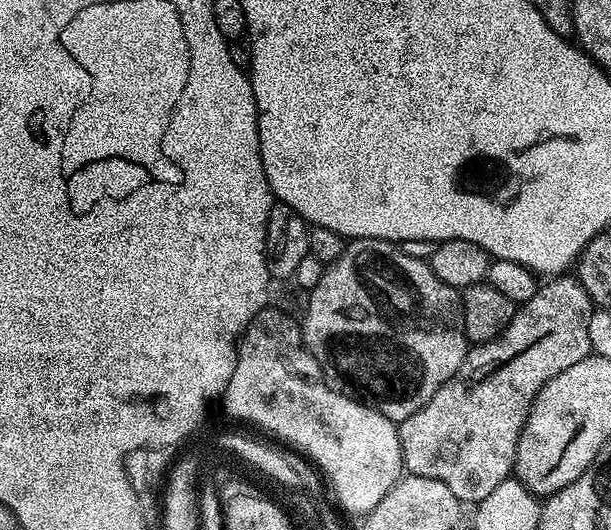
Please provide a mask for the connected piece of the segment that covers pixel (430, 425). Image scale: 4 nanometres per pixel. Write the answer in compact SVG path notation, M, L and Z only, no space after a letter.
M563 273L551 278L549 281L543 282L539 286L538 292L527 303L521 304L515 310L514 316L508 321L508 325L495 339L487 343L471 346L466 352L465 361L460 365L460 369L456 369L454 376L444 385L440 385L440 389L436 389L433 397L416 413L412 413L412 417L408 417L403 423L398 424L403 468L412 475L432 477L433 479L444 481L444 485L448 485L448 489L452 489L452 493L457 497L458 502L463 505L482 503L484 497L488 497L488 493L492 493L492 489L496 489L496 485L500 485L504 480L511 478L522 427L526 424L528 413L532 409L534 399L540 393L542 386L548 381L552 381L552 377L556 377L556 373L564 373L564 369L569 369L571 365L576 365L576 361L584 361L586 356L591 354L588 339L588 323L595 310L594 302L588 297L584 285L579 283L577 278Z

